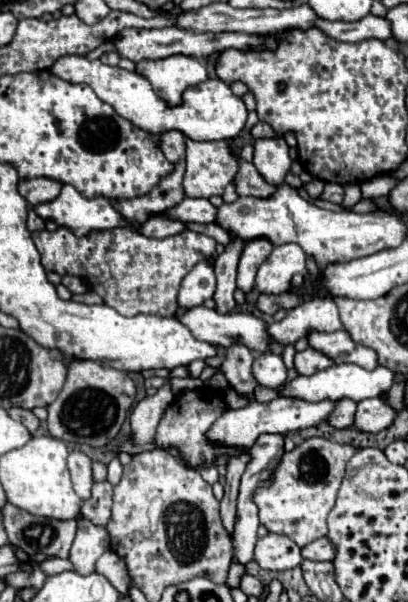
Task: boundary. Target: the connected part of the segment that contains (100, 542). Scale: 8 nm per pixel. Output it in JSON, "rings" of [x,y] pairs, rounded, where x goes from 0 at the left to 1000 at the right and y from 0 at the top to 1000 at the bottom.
{"rings":[[[191,864],[191,884],[172,910],[172,934],[181,950],[211,957],[230,950],[235,930],[270,910],[270,894],[255,874],[235,874],[221,864]]]}

